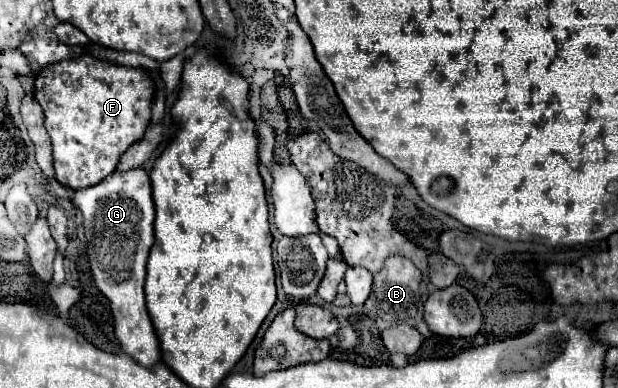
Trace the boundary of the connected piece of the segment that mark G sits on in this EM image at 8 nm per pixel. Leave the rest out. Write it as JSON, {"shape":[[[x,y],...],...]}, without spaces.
{"shape":[[[136,167],[126,173],[114,171],[98,185],[72,191],[70,201],[82,211],[90,271],[96,287],[110,301],[110,313],[114,317],[114,335],[122,351],[144,367],[158,363],[160,343],[144,301],[146,259],[150,247],[154,245],[156,213],[148,171],[144,167]]]}

